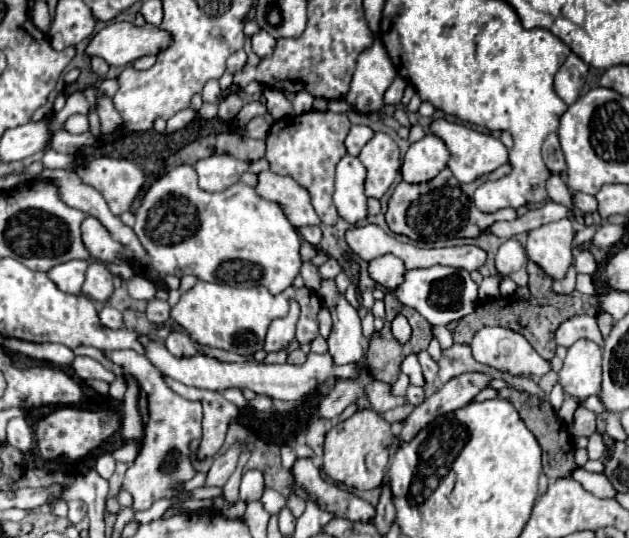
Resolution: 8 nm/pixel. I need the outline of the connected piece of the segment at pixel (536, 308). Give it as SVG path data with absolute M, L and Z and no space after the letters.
M527 262L527 274L529 274L529 292L531 292L529 300L523 300L523 298L497 298L497 300L477 304L473 314L467 314L465 318L461 318L461 322L457 322L455 332L453 332L455 342L457 344L469 344L477 330L481 330L485 326L503 326L503 328L511 328L511 330L519 332L521 336L525 336L525 340L541 354L541 358L551 360L553 354L555 354L553 330L563 320L567 320L571 316L577 316L577 314L597 316L599 304L597 304L597 300L593 296L585 296L585 294L581 294L577 290L573 294L569 294L569 296L553 294L551 292L551 282L553 280L549 276L545 276L535 262Z

